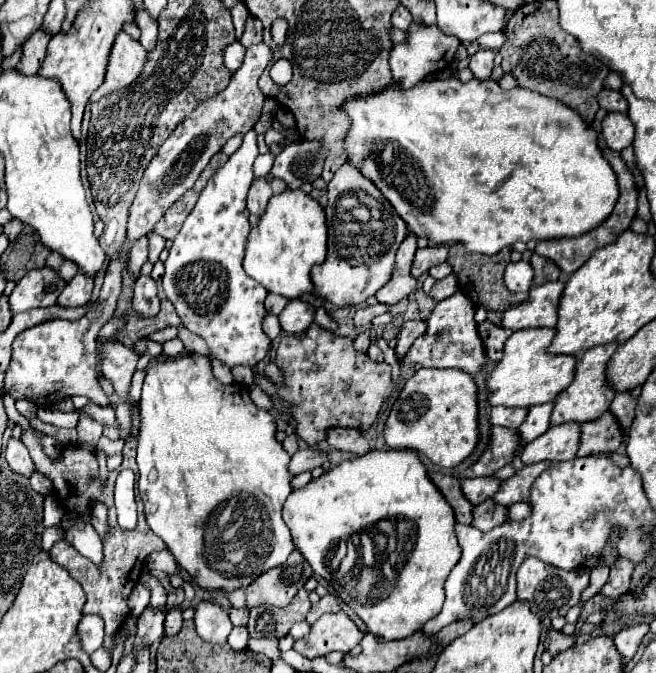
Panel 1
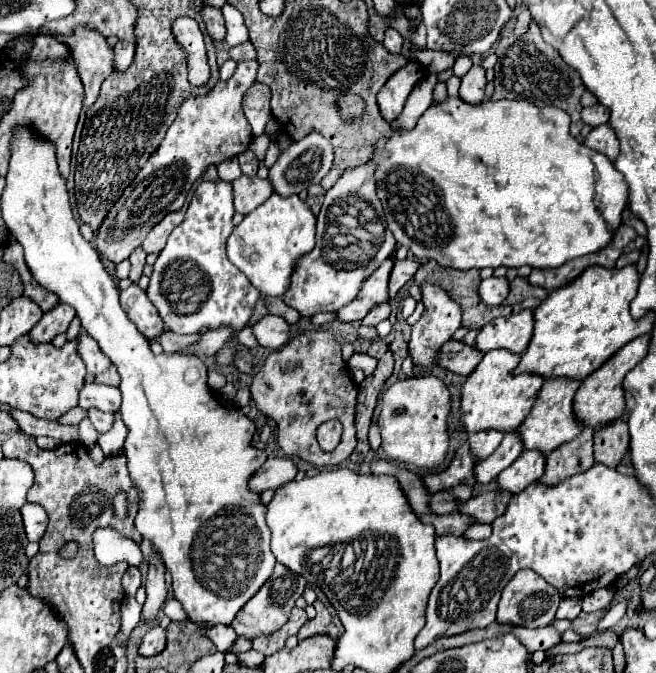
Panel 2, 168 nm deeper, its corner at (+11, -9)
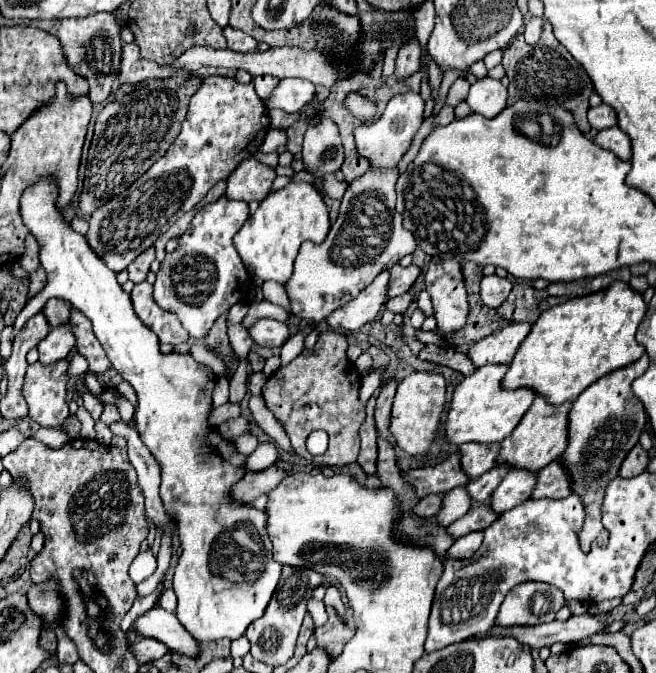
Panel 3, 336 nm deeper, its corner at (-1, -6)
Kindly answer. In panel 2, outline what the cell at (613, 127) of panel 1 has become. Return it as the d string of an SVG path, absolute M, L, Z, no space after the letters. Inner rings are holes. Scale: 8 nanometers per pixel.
M602 124L592 128L592 132L584 138L584 146L606 154L612 162L618 156L618 138L614 134L614 130L610 128L610 124Z

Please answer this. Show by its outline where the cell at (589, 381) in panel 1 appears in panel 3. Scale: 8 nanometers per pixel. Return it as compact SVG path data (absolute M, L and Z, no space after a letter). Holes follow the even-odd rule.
M538 395L532 407L528 409L528 413L518 423L518 427L502 441L498 463L508 461L512 467L538 471L546 467L550 461L558 459L568 447L568 411L570 409L572 409L572 403L552 405L548 403L548 399L544 399L544 395Z

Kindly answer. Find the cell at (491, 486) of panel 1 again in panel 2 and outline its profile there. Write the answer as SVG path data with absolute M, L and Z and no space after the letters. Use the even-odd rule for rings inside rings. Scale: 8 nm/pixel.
M450 490L432 494L428 506L430 506L430 512L432 514L450 514L450 512L456 512L458 510L458 502L456 502L456 498L452 496Z

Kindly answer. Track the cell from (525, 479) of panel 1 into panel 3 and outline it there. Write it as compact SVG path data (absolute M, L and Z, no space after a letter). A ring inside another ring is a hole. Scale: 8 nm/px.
M474 505L464 517L460 517L456 523L452 523L448 527L450 535L454 535L456 539L470 533L470 531L484 531L488 525L492 525L498 519L498 513L490 507L490 505Z

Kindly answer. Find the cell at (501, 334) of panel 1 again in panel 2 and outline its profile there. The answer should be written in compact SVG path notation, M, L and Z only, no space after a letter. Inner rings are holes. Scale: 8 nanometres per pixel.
M450 340L440 348L440 354L436 356L436 364L442 368L448 368L454 374L468 376L474 370L474 366L480 362L480 358L482 358L482 352L462 342Z

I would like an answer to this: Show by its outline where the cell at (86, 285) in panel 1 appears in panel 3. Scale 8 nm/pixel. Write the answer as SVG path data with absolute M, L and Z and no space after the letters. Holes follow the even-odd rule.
M62 323L50 329L50 333L38 343L38 353L40 353L40 363L54 363L58 359L68 357L76 343L76 337L72 333L70 323Z

